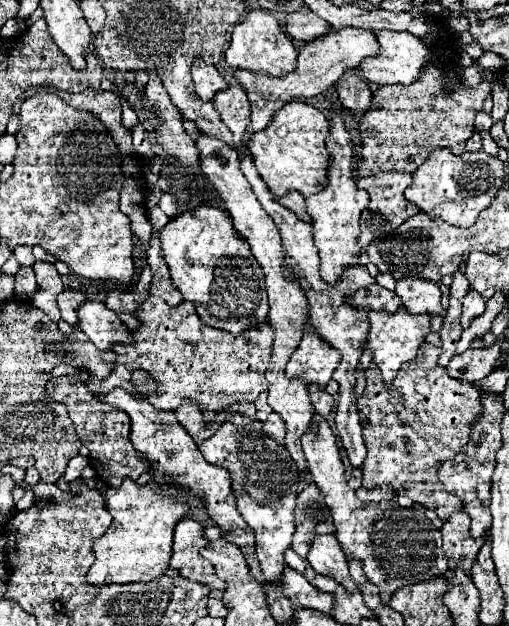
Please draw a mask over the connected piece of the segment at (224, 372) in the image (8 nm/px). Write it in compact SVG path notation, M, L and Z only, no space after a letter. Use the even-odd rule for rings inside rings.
M148 296L148 300L138 308L136 318L142 322L142 328L132 332L136 344L112 348L118 358L110 376L104 380L90 376L90 380L86 382L92 394L110 392L118 386L136 394L130 384L130 372L140 368L158 380L156 394L150 396L146 392L140 392L140 396L146 396L154 408L176 410L182 398L192 398L206 412L206 420L212 420L212 412L226 408L234 402L254 402L258 394L268 388L264 372L270 362L270 348L274 336L268 322L258 324L256 328L250 328L238 336L232 336L224 330L202 324L194 304L184 302L172 308L158 296Z

